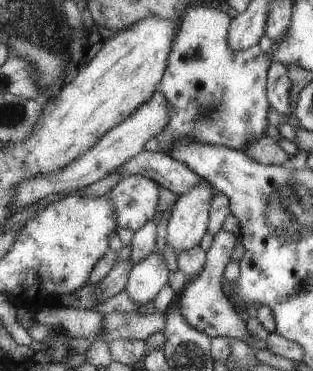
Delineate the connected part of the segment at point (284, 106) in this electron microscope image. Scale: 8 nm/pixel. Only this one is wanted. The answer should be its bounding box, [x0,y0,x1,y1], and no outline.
[267,62,294,113]

